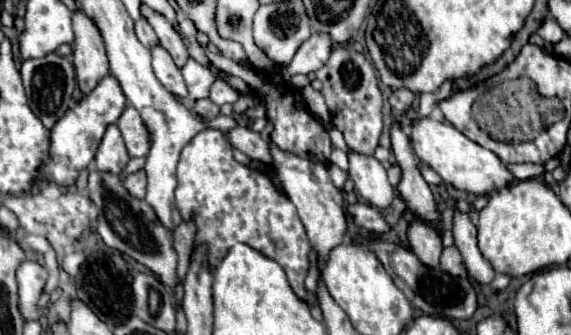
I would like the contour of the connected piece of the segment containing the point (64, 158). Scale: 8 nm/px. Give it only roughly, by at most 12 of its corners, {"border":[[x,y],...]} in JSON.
{"border":[[113,75],[49,131],[37,183],[71,187],[125,109]]}

